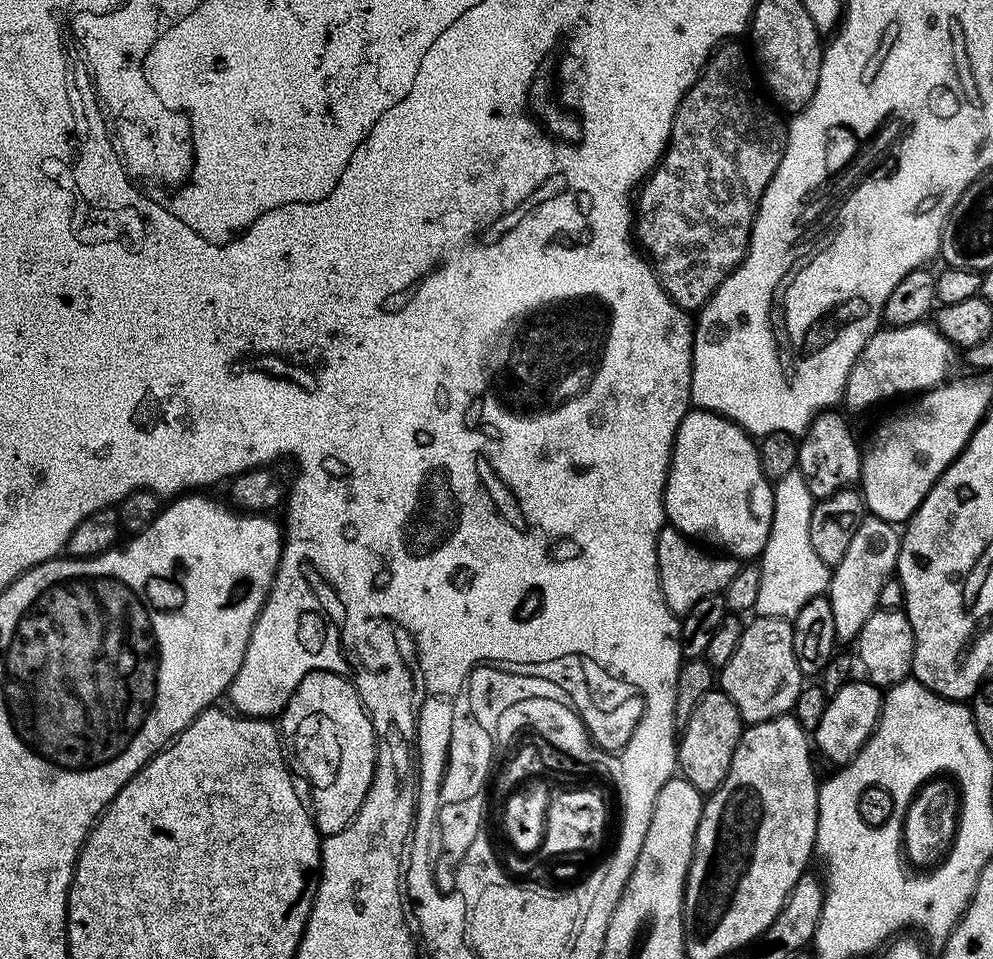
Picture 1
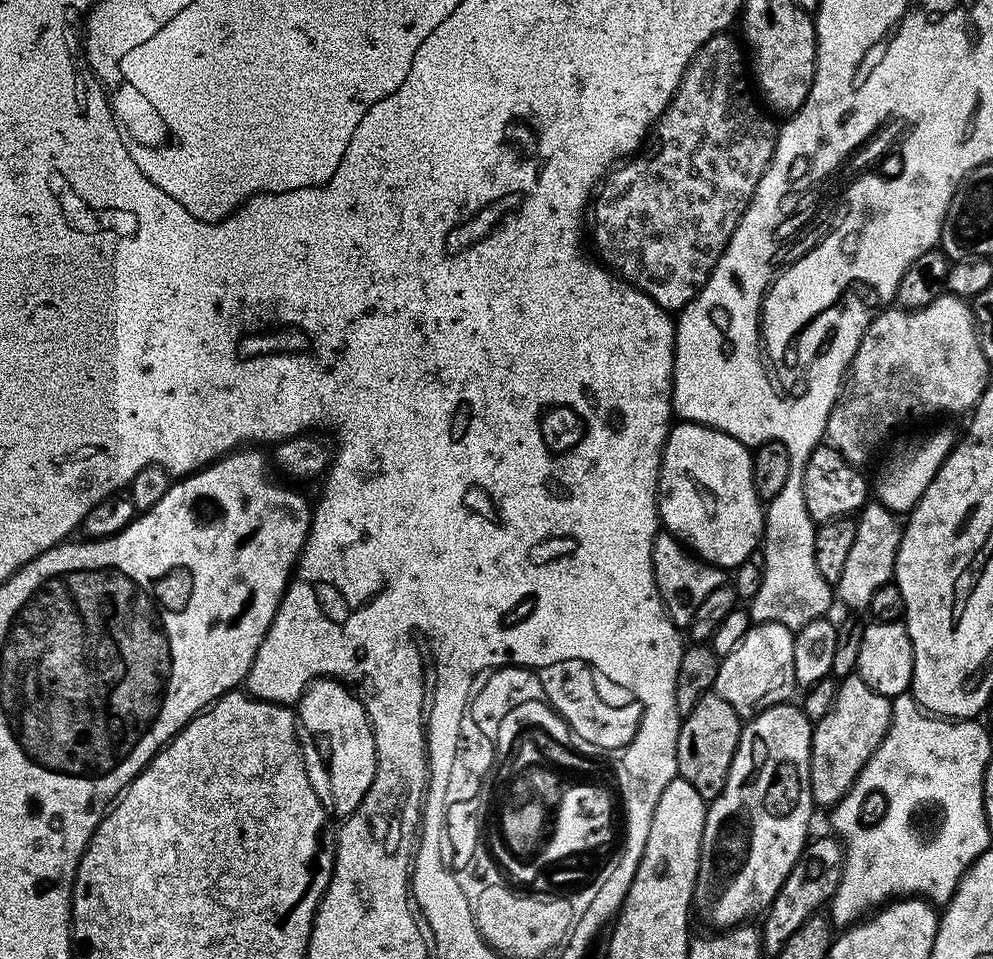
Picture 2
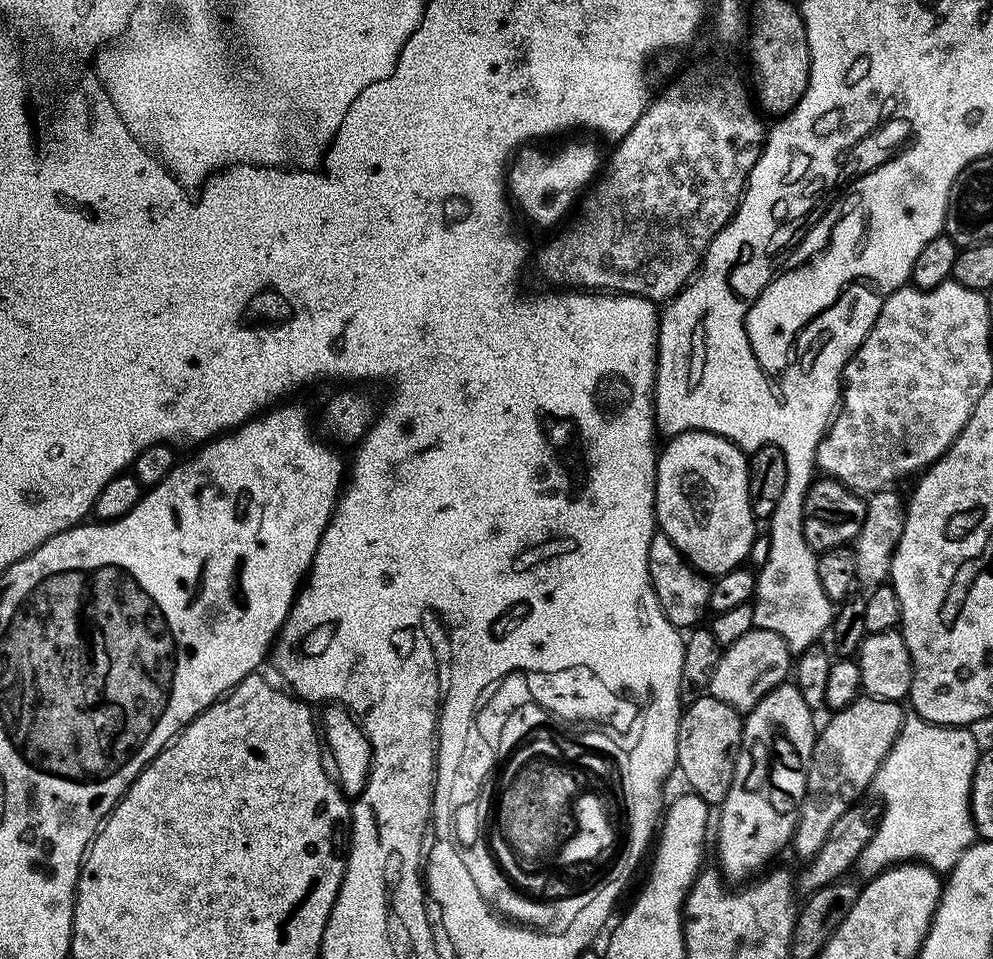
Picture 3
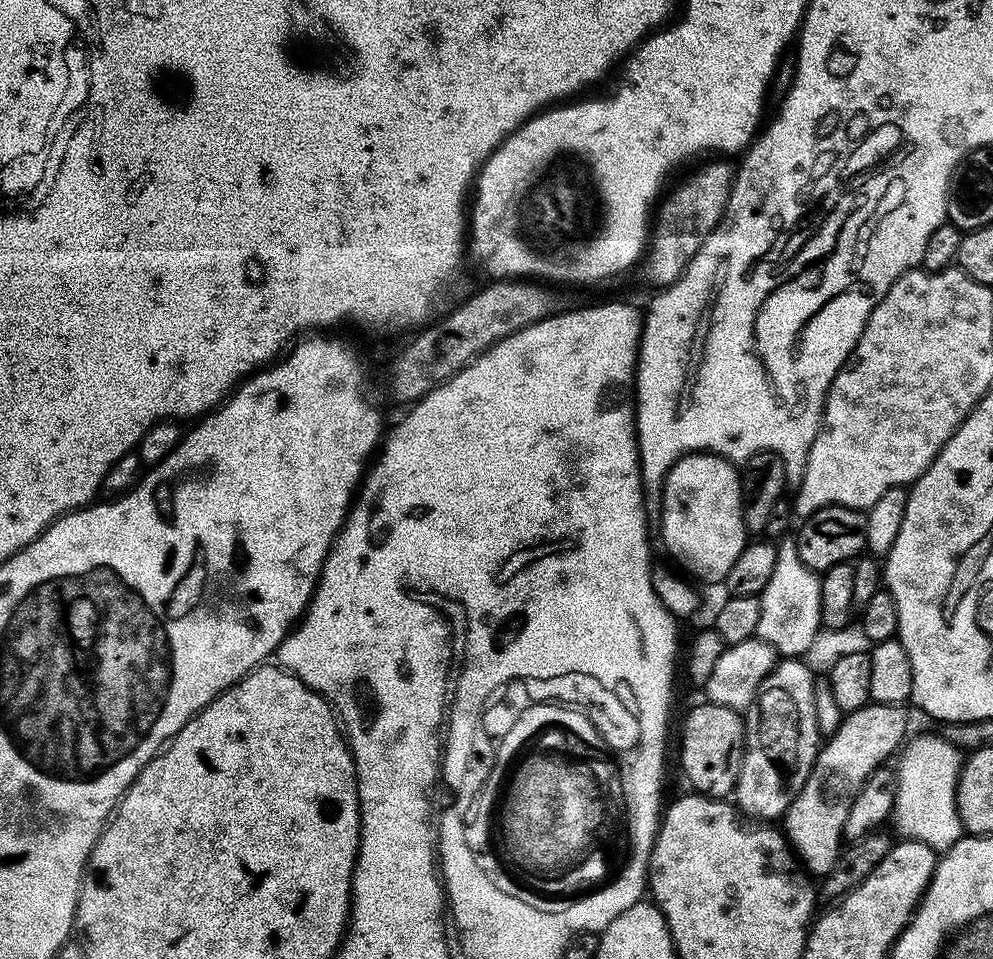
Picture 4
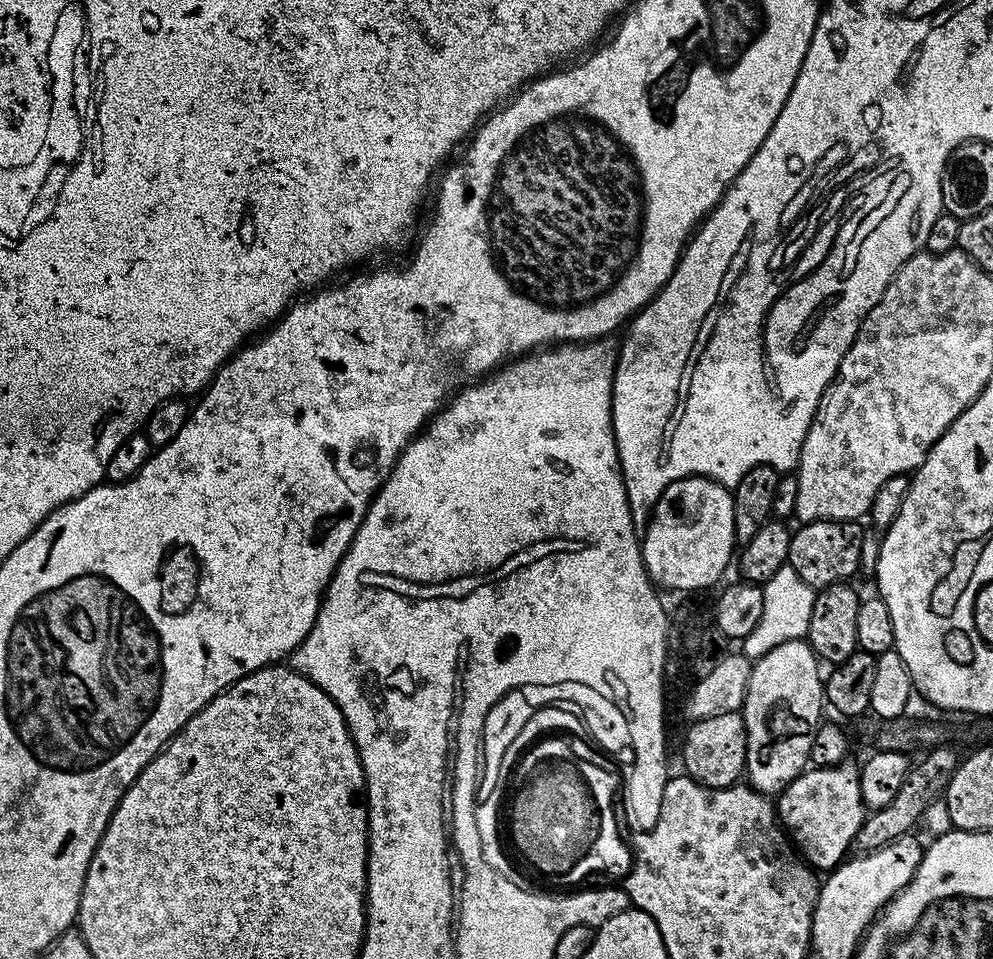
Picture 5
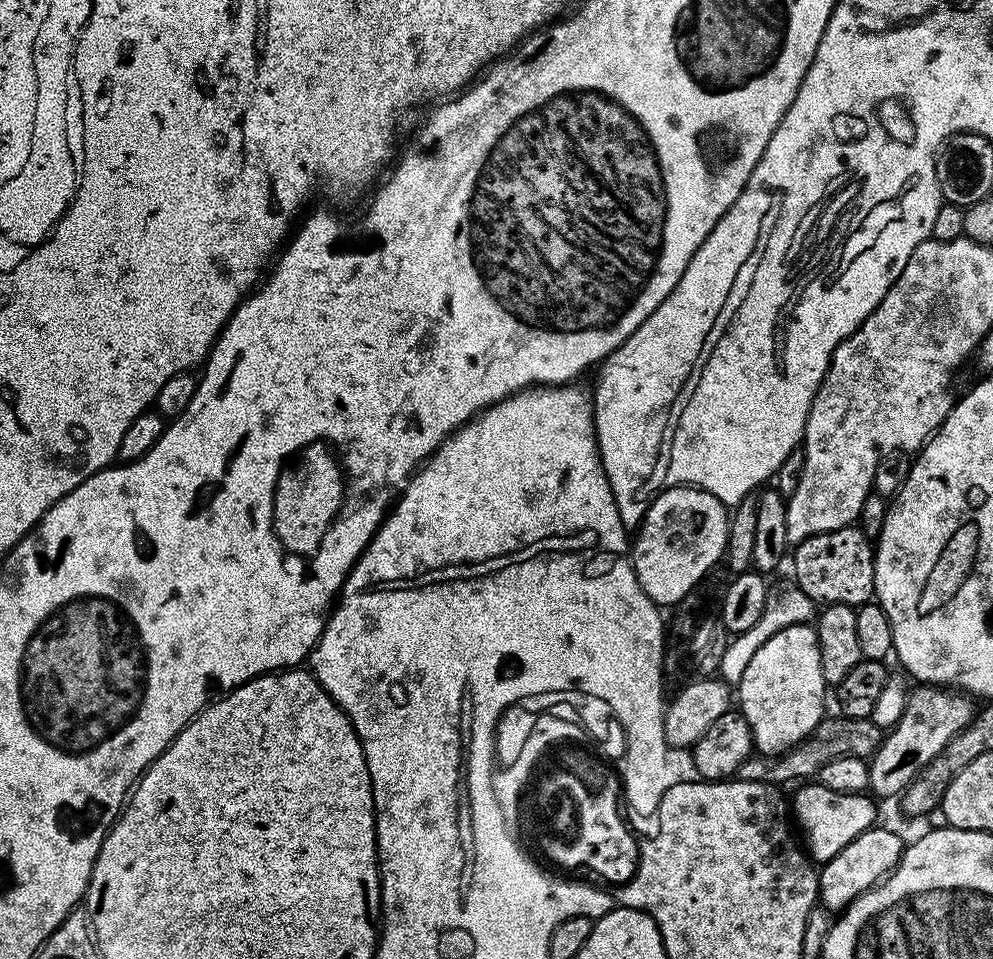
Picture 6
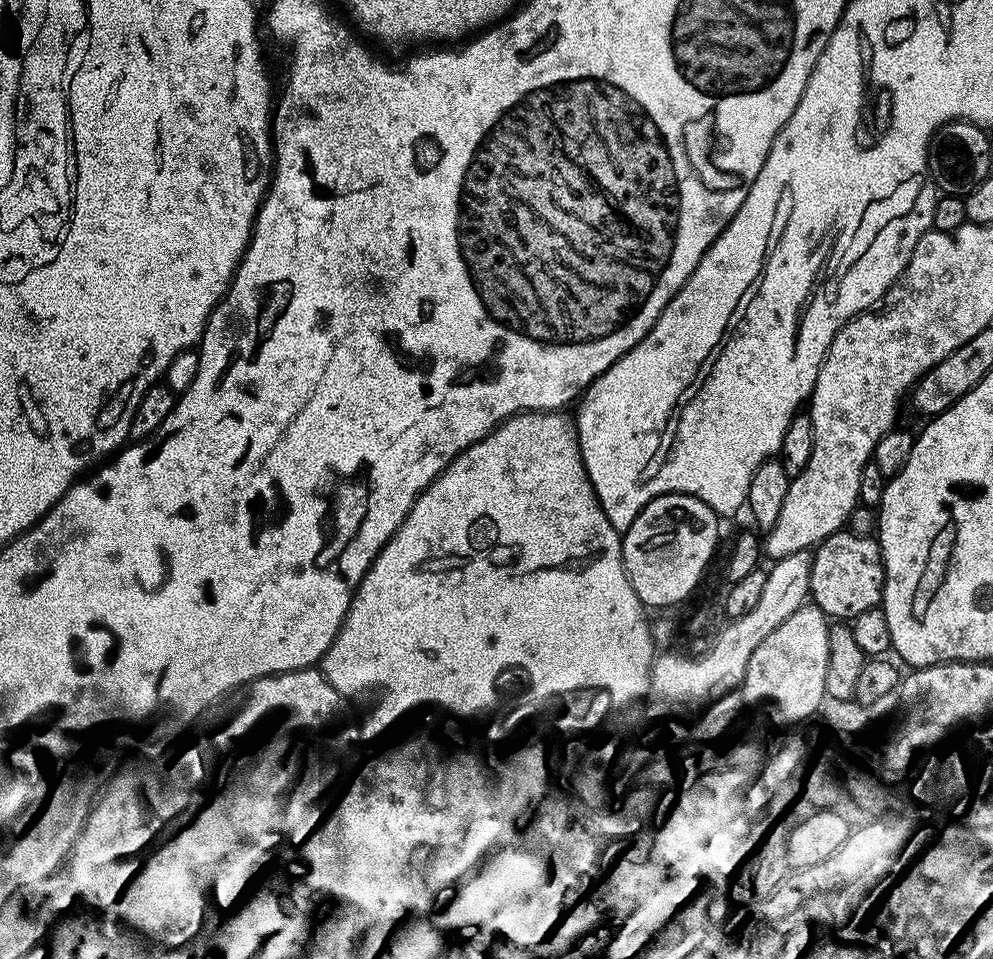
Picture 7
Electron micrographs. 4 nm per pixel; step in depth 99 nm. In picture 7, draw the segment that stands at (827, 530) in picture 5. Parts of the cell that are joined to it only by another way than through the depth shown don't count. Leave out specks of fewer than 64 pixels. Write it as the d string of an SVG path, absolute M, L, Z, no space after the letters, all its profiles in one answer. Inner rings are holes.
M848 531L830 534L817 544L810 566L811 603L836 622L850 622L862 610L881 607L884 598L884 559L879 539Z

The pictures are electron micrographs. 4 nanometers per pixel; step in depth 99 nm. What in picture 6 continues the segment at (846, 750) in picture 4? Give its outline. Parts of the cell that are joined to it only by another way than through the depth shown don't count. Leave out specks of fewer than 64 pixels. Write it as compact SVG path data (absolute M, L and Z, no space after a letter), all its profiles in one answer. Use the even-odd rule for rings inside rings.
M819 782L801 784L804 785L790 796L790 812L802 837L803 847L813 861L823 862L834 858L839 852L846 850L846 846L850 846L850 842L858 838L858 834L877 823L877 801L871 795L859 792L842 794L838 790L830 790L830 786L822 786Z

